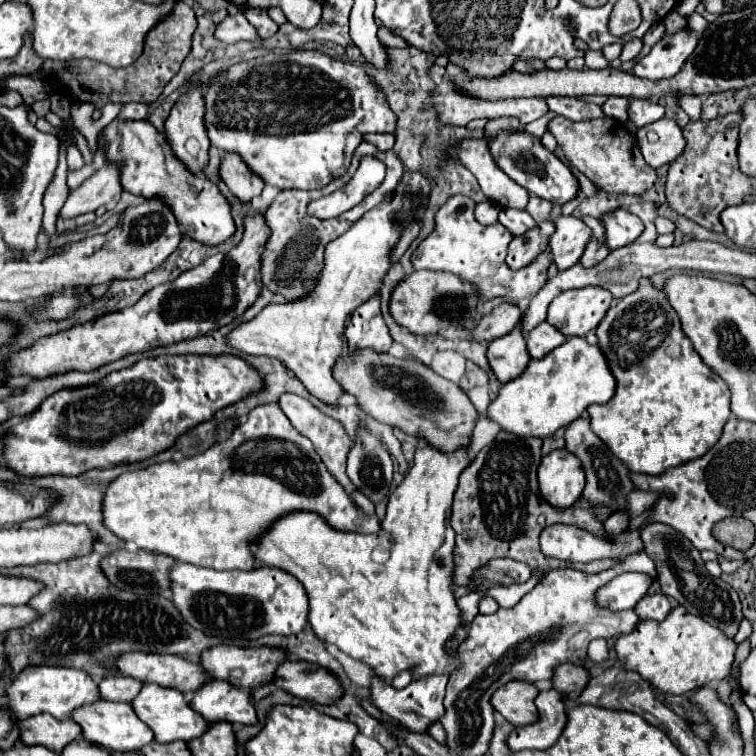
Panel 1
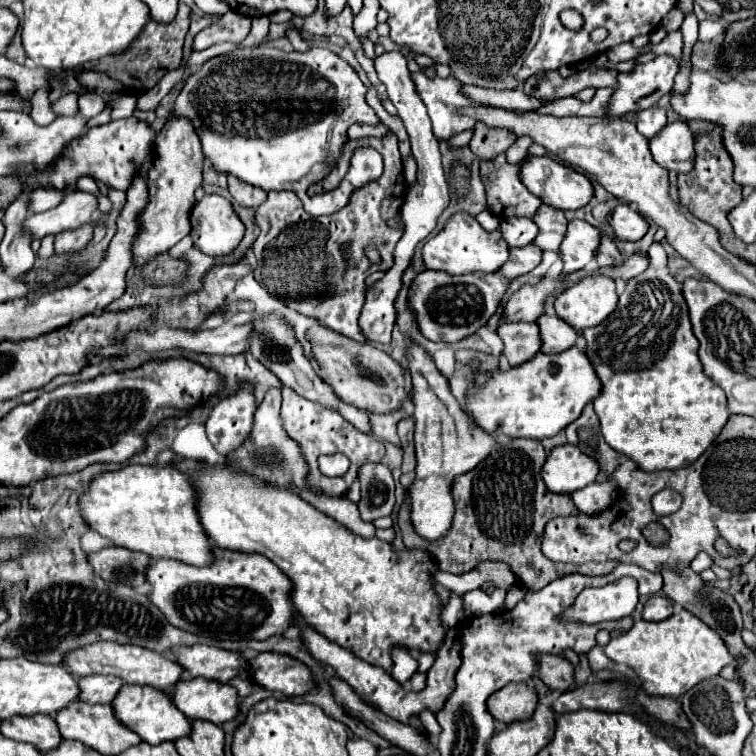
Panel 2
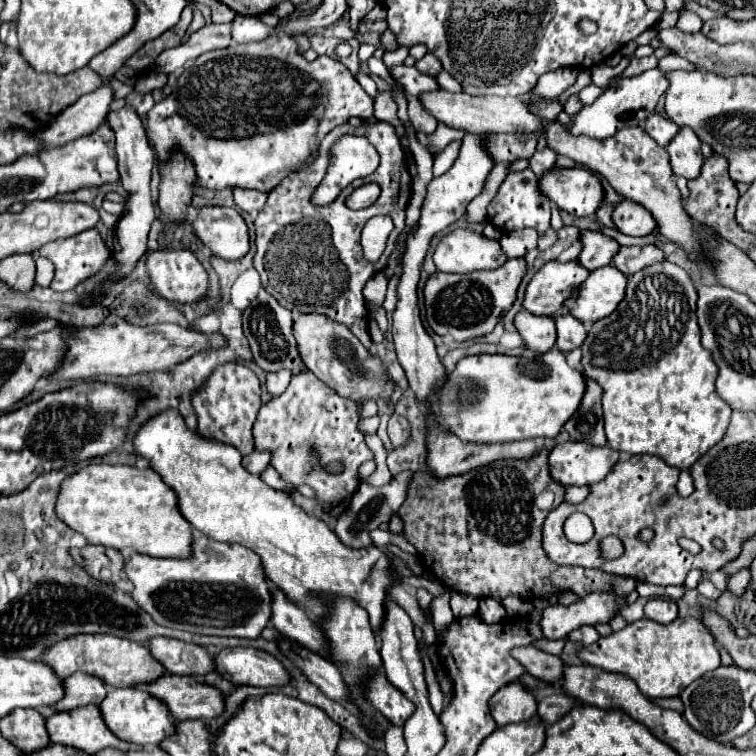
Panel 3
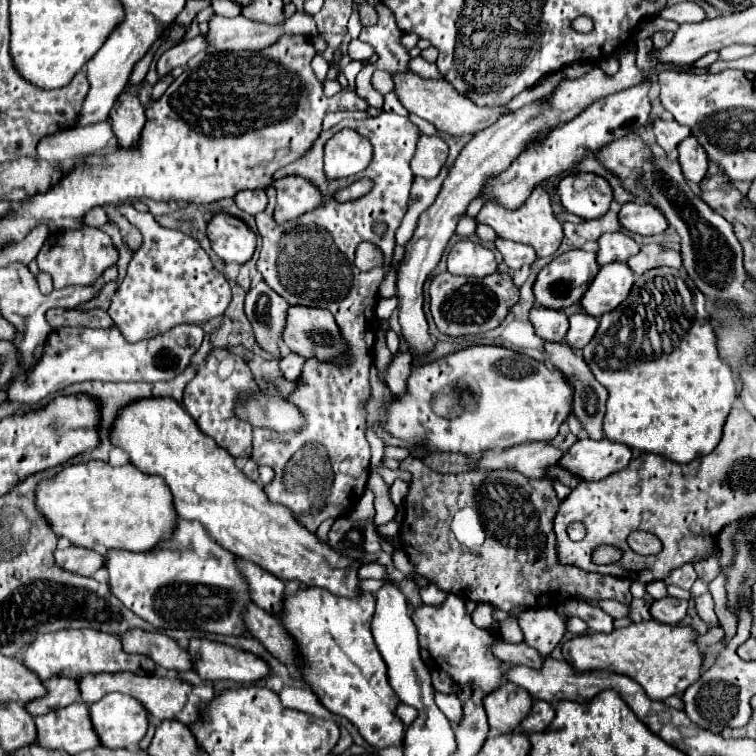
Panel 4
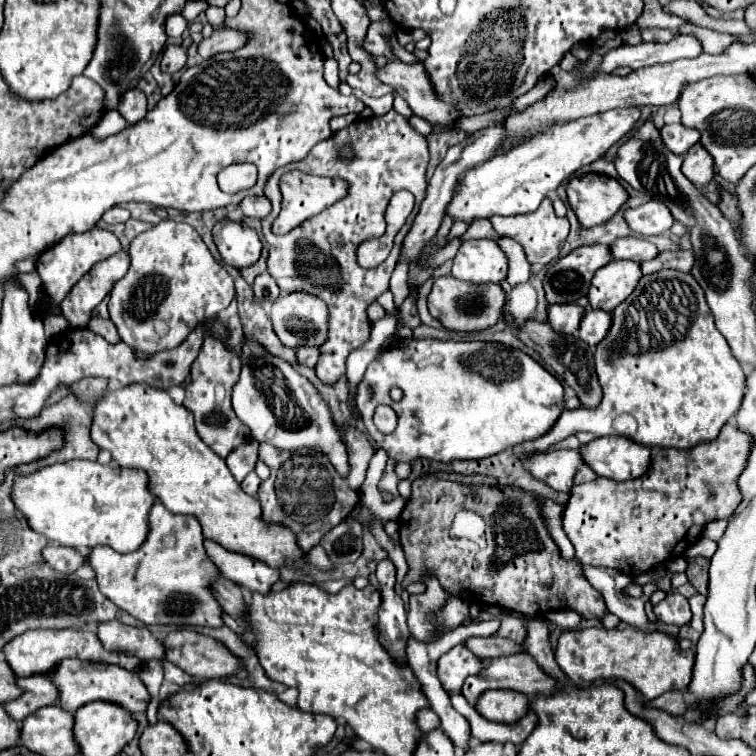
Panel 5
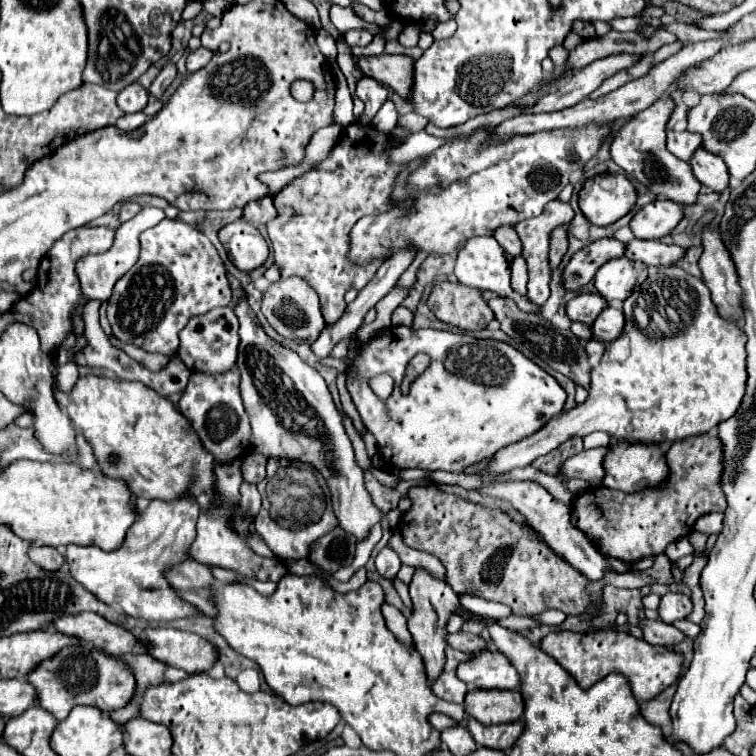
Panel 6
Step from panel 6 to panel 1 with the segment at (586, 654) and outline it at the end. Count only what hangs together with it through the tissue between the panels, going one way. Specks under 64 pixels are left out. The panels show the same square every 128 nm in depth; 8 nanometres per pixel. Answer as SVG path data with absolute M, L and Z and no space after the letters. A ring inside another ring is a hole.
M684 606L670 610L662 622L640 622L630 634L616 640L618 660L654 688L670 694L686 694L712 680L724 680L730 674L734 652L734 638L724 636L720 628L710 626L700 616L686 612Z

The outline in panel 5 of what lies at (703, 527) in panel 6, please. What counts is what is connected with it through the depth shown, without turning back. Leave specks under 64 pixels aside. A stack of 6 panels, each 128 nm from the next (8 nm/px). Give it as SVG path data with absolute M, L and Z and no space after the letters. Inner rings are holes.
M714 520L714 522L708 522L706 528L704 528L704 536L710 538L710 540L716 540L716 542L718 542L718 538L724 534L726 524L728 524L726 520Z

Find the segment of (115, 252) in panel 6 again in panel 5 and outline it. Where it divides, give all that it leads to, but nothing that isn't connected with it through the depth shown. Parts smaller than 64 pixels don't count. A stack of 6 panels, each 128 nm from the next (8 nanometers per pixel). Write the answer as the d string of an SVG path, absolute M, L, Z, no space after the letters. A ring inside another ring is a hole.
M118 252L108 260L96 264L94 272L84 276L62 300L60 308L66 312L69 328L86 328L92 310L104 300L112 286L128 272L128 252Z

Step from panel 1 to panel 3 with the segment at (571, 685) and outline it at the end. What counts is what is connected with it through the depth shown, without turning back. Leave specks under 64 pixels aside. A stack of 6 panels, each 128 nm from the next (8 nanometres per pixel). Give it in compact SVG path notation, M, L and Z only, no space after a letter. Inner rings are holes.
M524 646L524 648L514 648L512 656L520 660L520 664L530 672L536 680L544 684L554 684L564 676L564 662L560 656L548 654L536 646Z

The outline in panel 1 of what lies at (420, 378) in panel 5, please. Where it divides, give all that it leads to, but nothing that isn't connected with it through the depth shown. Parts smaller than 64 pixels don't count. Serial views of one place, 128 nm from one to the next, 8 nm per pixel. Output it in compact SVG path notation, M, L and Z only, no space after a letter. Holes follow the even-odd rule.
M570 338L542 360L530 360L522 376L504 384L486 416L510 434L546 438L574 422L590 404L608 402L614 392L616 380L598 344L588 344L586 338Z

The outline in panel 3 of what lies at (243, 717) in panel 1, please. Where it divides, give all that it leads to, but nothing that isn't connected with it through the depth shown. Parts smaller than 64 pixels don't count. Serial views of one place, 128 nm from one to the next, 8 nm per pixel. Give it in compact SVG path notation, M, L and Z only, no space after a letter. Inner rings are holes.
M166 674L152 684L142 684L140 690L146 690L166 702L176 720L212 720L224 712L224 692L220 692L216 686L200 682L194 676Z

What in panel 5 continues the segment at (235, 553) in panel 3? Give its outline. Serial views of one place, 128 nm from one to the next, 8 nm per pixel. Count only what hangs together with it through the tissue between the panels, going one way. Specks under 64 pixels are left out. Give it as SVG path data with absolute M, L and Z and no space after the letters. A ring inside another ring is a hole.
M160 502L152 506L148 520L150 534L136 552L120 554L100 546L88 554L88 564L98 574L100 592L144 624L222 628L224 608L214 596L218 568L206 554L200 522L192 516L176 516Z

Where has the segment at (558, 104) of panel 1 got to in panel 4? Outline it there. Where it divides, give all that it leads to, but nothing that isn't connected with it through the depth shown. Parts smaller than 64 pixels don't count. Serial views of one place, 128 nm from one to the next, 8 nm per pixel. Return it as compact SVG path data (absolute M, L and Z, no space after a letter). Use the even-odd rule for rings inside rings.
M422 56L410 60L410 70L412 70L414 74L418 74L420 78L424 78L424 80L442 80L442 74L440 74L440 70L436 68L436 64L426 62Z

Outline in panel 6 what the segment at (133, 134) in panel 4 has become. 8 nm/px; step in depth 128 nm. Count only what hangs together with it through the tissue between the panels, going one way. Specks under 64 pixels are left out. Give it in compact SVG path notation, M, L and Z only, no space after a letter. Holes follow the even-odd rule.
M136 82L136 84L130 84L128 88L124 88L120 94L118 94L118 106L122 112L142 112L148 104L148 92Z

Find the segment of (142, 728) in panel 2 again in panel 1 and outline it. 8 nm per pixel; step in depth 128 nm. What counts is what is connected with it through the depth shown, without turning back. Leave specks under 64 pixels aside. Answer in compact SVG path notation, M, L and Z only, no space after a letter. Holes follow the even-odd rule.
M144 684L144 690L140 692L140 696L136 696L132 706L136 708L136 714L140 716L140 720L150 724L150 728L154 730L156 742L172 742L172 740L190 742L196 736L202 736L204 732L208 732L208 728L212 726L212 722L208 722L204 716L200 716L196 710L192 710L190 702L176 688ZM184 734L196 734L196 736L184 736ZM172 736L184 736L184 738L172 738Z

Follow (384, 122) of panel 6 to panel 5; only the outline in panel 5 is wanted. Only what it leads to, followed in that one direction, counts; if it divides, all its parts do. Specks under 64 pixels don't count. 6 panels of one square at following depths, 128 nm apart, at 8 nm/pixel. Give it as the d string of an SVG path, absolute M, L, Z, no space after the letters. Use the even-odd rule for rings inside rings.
M352 90L352 94L356 98L360 98L374 112L374 116L382 116L382 114L386 114L386 112L392 110L392 94L386 94L382 98L368 98L360 90Z

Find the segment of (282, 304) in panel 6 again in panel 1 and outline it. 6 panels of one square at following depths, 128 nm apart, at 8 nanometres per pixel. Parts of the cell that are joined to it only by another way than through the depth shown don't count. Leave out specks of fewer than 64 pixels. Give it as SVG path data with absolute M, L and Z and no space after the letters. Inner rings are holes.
M356 352L356 356L344 354L334 374L344 392L354 394L358 406L378 422L400 428L444 454L472 444L472 432L478 420L476 408L458 384L438 376L426 364L418 360L398 360L390 354Z

